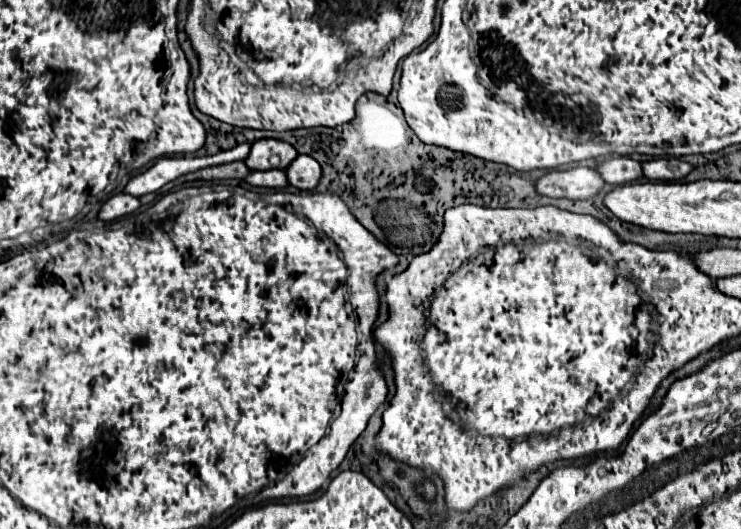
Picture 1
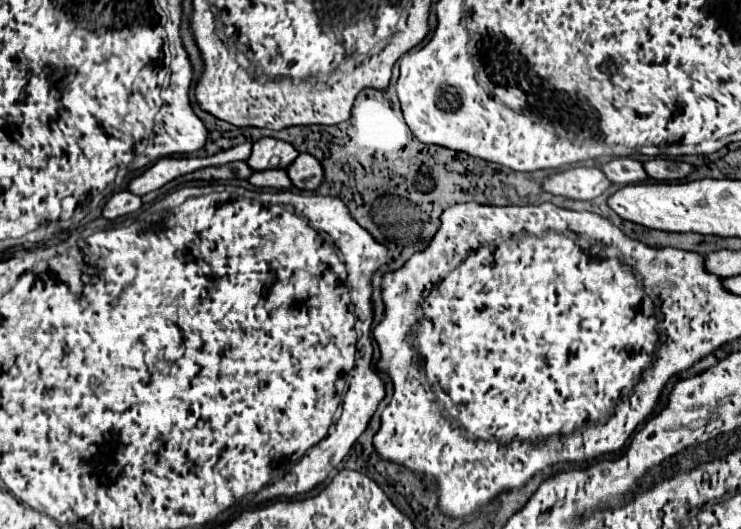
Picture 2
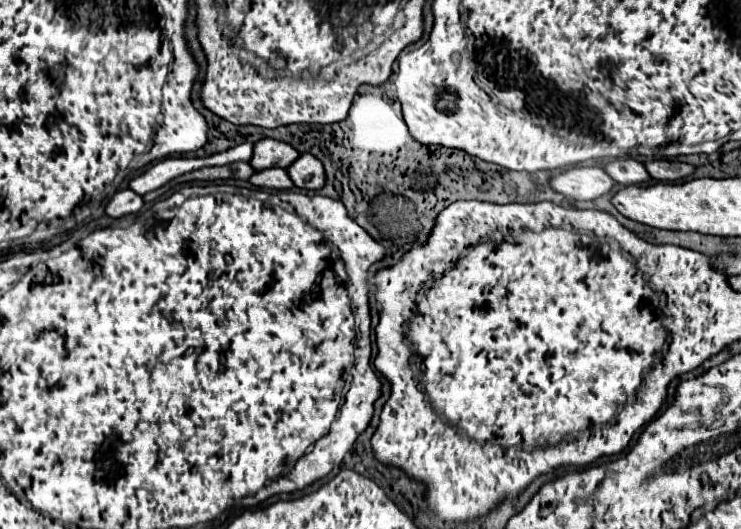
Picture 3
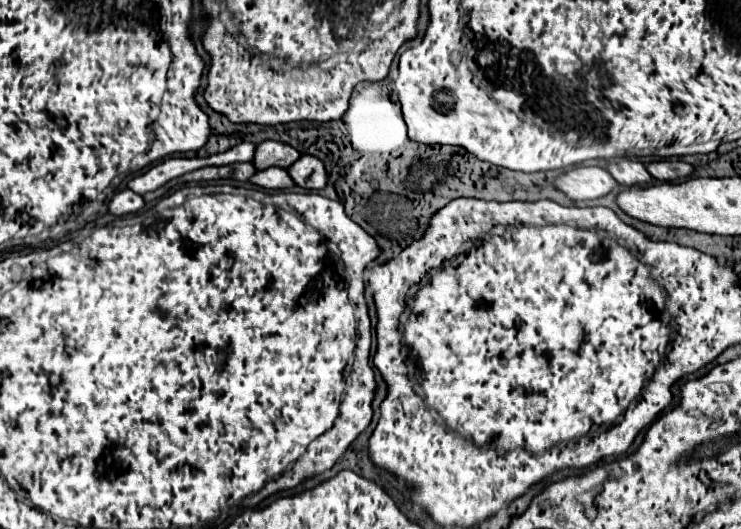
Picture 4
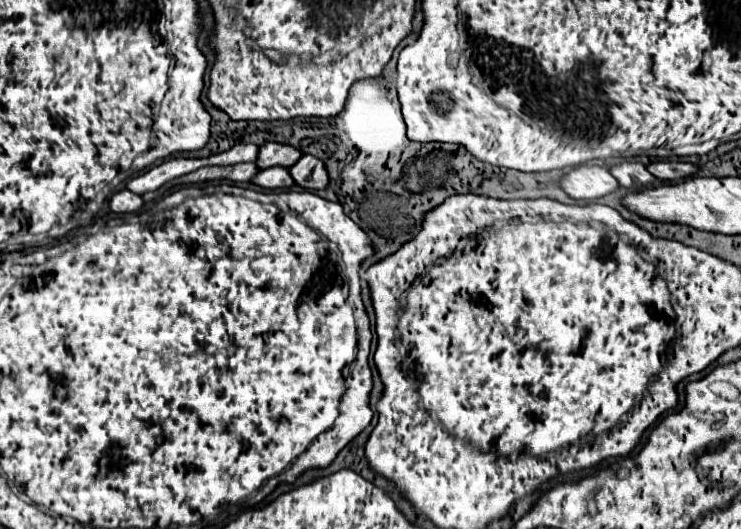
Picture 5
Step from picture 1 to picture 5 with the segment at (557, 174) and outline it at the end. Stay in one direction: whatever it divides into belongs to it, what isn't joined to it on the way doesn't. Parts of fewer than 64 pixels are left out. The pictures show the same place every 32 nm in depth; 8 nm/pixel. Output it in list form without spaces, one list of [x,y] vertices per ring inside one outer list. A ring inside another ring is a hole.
[[[578,166],[572,168],[560,182],[560,188],[574,200],[602,198],[618,188],[618,180],[602,166]]]

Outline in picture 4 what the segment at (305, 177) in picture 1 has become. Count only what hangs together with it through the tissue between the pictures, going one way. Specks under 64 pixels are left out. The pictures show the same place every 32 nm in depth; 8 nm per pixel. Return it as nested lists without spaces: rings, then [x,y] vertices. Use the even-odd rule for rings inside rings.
[[[302,154],[288,168],[288,174],[296,186],[306,188],[306,190],[320,190],[326,186],[326,180],[328,180],[324,164],[316,156],[310,156],[310,154]]]

